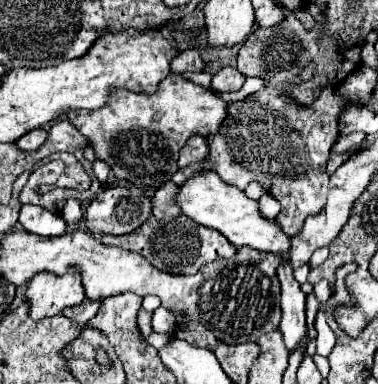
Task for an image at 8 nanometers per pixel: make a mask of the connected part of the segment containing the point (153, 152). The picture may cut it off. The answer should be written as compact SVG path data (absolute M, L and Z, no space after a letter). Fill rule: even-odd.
M169 74L155 94L145 96L113 88L105 106L97 110L73 110L67 114L69 122L93 144L95 156L109 162L119 180L135 186L163 186L171 172L177 170L179 148L191 136L205 136L217 132L227 116L227 102L213 90L193 84L179 74Z

